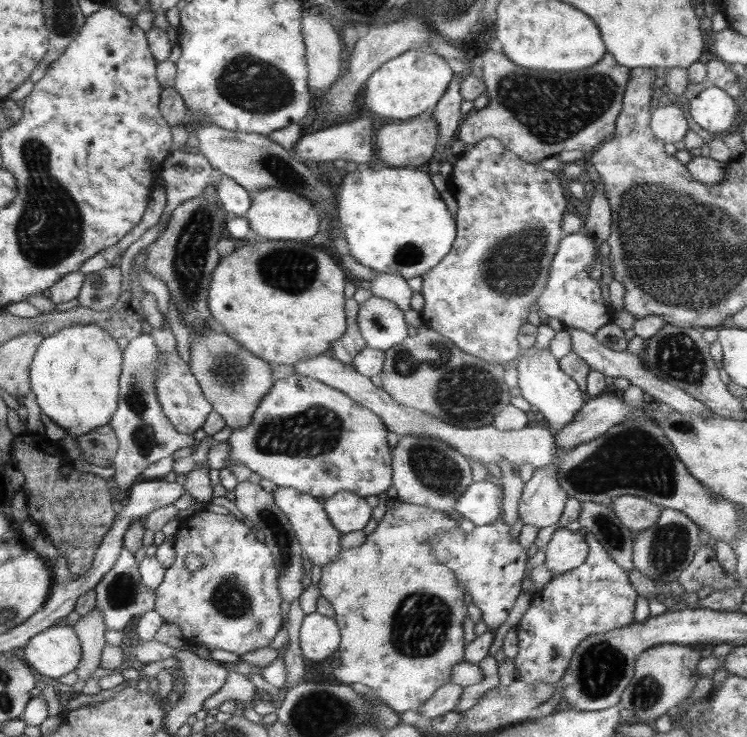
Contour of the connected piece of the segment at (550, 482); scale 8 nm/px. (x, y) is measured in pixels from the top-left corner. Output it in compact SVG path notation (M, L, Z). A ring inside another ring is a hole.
M552 466L538 468L525 482L518 503L520 520L532 526L552 526L558 523L569 496L560 488Z

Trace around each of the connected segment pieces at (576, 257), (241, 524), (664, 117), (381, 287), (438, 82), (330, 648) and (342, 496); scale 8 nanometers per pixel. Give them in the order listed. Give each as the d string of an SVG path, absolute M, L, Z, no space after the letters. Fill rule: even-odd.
M585 232L567 234L559 242L550 265L546 287L538 297L536 308L552 318L558 318L563 326L596 334L599 328L612 322L614 310L604 302L598 275L600 254L596 256L595 239ZM595 265L595 274L588 274L588 266Z
M208 510L193 513L180 522L178 534L175 540L173 540L173 547L176 551L176 560L172 566L166 569L162 582L158 585L158 588L155 588L156 604L154 611L158 612L165 622L178 626L178 630L182 632L182 638L185 641L190 641L196 646L203 645L208 649L216 648L225 650L238 655L238 657L258 648L264 648L275 641L276 635L281 631L282 610L280 606L283 603L278 586L277 567L275 566L271 550L264 544L259 534L247 521L233 511L228 515L218 514L217 512L210 512ZM188 554L198 554L202 558L203 568L201 570L190 571L184 567L184 559Z
M662 103L651 112L650 130L664 143L674 144L682 141L690 127L690 121L678 105Z
M374 273L374 280L370 280L370 290L374 296L391 300L396 306L406 312L410 310L412 290L406 279L398 274Z
M407 50L391 58L375 70L365 82L362 90L368 108L380 116L406 121L416 117L428 108L434 108L446 92L453 77L453 70L447 60L439 55L422 50Z
M314 612L302 619L298 640L303 658L318 663L338 651L340 632L332 618Z
M341 491L326 499L323 504L326 514L336 530L341 534L363 530L372 518L372 507L365 497Z

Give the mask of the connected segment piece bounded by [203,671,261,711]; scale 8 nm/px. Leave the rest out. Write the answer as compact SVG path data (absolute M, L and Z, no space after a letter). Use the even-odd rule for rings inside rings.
M228 672L228 679L224 687L218 690L203 702L203 709L208 711L219 706L227 700L235 701L245 705L253 704L261 695L256 686L250 682L247 676L238 674L238 672Z

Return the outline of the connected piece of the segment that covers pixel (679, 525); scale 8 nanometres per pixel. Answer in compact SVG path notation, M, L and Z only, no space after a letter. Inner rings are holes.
M663 508L659 519L650 528L636 534L633 542L633 565L656 582L657 586L665 589L692 562L700 543L698 527L683 512Z

